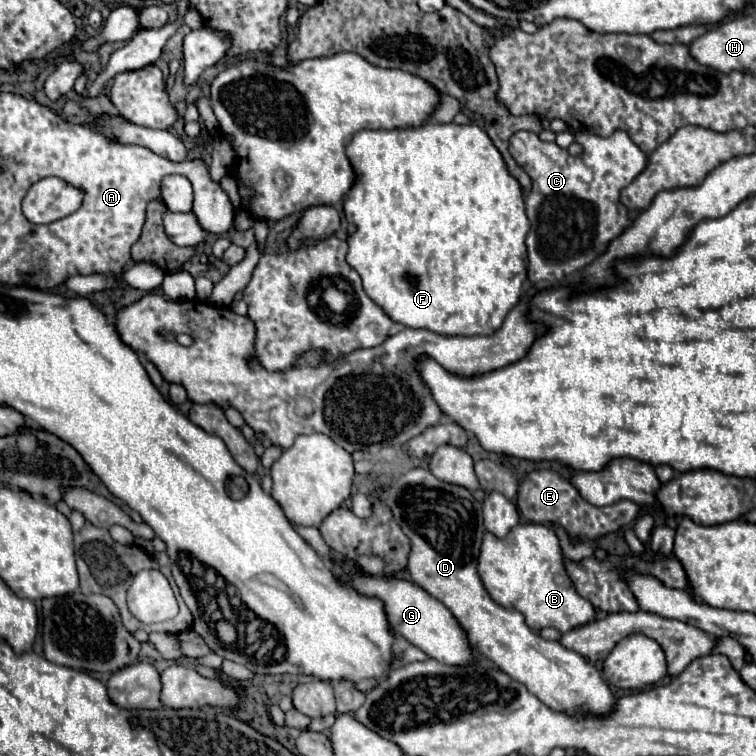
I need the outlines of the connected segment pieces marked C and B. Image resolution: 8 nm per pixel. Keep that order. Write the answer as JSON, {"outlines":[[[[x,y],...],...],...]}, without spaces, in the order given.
{"outlines":[[[[526,130],[516,132],[508,146],[516,164],[522,164],[532,180],[526,196],[526,214],[532,224],[526,238],[528,280],[532,284],[552,286],[568,280],[606,250],[608,242],[630,224],[628,210],[620,204],[620,190],[646,168],[646,154],[624,130],[616,130],[610,138],[588,136],[586,132],[574,136],[582,146],[586,140],[580,156],[568,154],[554,142],[542,142]]],[[[518,524],[504,538],[486,532],[478,558],[478,574],[492,600],[522,612],[532,630],[556,628],[558,632],[570,632],[596,620],[594,606],[576,592],[566,572],[558,536],[544,524]]]]}

